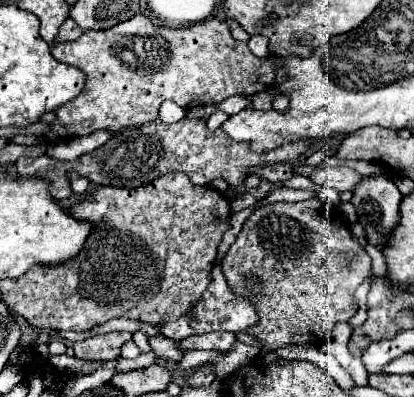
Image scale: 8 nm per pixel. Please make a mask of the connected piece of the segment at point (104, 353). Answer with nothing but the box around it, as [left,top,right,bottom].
[72,331,132,361]

